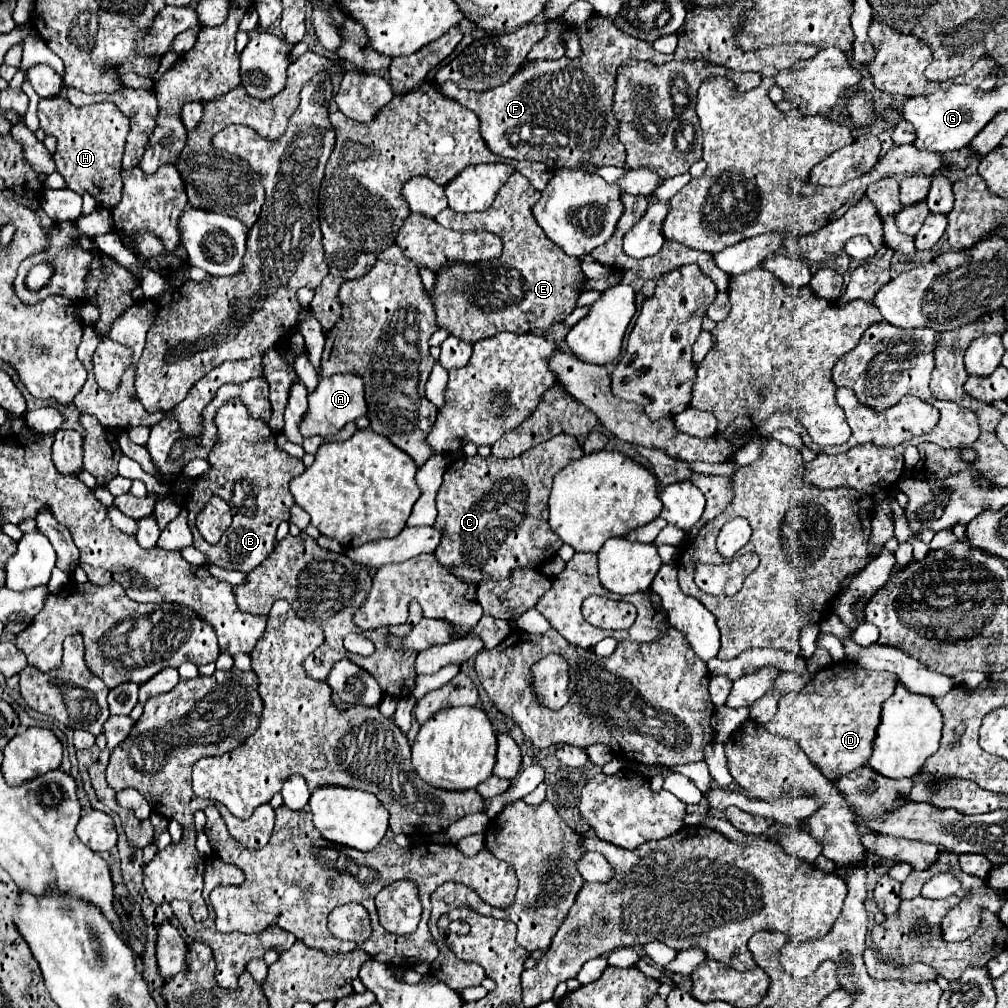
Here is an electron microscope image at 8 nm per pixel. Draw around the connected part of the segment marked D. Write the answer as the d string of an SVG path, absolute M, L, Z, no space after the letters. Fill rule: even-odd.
M832 663L816 673L816 677L798 693L792 697L786 695L778 703L776 715L768 723L798 723L794 731L794 739L800 741L802 751L812 759L812 763L824 773L828 781L836 781L838 777L846 775L848 771L854 771L858 767L864 767L868 763L868 755L872 755L872 739L876 737L876 723L880 723L880 711L882 703L894 693L896 689L896 675L888 675L888 671L868 671L852 663Z

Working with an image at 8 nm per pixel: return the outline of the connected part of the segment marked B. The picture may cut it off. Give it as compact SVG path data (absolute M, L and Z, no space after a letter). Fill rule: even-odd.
M238 397L228 399L228 403L216 411L214 423L218 427L218 443L206 457L210 471L190 483L190 491L184 501L184 509L188 511L188 525L194 535L192 545L206 553L210 563L222 569L250 573L272 553L278 525L290 519L294 497L288 489L288 483L292 477L304 473L304 463L280 451L276 447L276 437L272 431L268 431L268 425L262 419L254 419ZM212 495L220 495L230 505L234 515L232 525L224 531L220 543L216 545L208 545L202 537L198 537L194 525L200 507L204 507Z

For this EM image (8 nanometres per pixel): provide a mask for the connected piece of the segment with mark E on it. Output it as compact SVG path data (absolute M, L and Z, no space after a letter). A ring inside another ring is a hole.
M514 171L486 211L454 213L452 209L444 209L436 215L436 221L446 229L490 231L504 243L500 259L492 259L492 263L448 267L448 271L436 275L436 291L430 293L430 297L436 307L438 327L448 329L454 337L474 345L480 339L504 331L528 333L532 329L556 325L574 311L574 303L582 293L576 291L576 283L582 283L580 259L572 259L560 251L560 247L544 235L536 219L532 219L530 211L538 195L540 193L528 179Z

